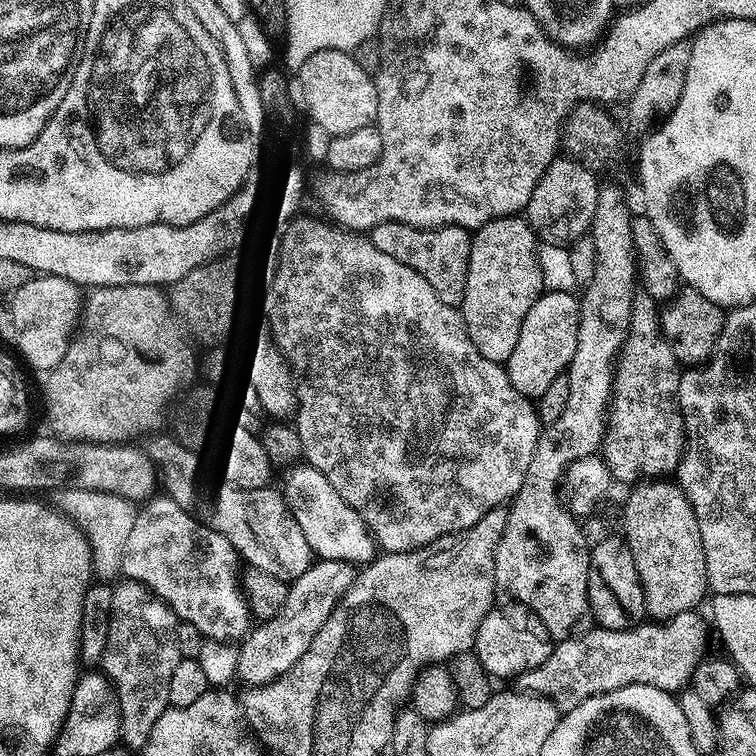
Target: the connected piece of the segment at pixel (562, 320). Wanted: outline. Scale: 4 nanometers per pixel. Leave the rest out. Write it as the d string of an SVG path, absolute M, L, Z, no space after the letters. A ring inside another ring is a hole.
M545 291L530 306L529 313L521 324L517 345L506 363L510 382L521 394L539 398L546 394L552 382L567 373L578 346L581 315L581 301L572 292Z

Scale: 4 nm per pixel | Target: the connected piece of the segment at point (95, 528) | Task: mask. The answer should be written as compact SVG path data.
M85 488L69 491L67 496L68 510L73 519L81 524L92 546L92 567L95 575L104 582L115 581L115 576L121 575L122 554L126 550L130 533L134 530L138 515L138 508L135 508L137 505L129 497L119 496L116 492L87 492Z

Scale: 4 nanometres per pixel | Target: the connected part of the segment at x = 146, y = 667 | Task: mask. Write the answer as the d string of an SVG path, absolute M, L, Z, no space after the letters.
M124 580L120 586L119 584L113 589L113 592L115 594L115 606L112 609L112 635L111 635L111 641L112 641L112 655L114 654L116 660L111 660L111 658L105 659L103 661L103 669L104 669L105 675L108 677L108 679L111 682L111 685L113 686L114 693L117 699L117 705L118 705L118 721L120 724L120 740L122 741L122 744L125 744L128 748L138 748L138 750L144 750L148 744L148 741L151 738L152 731L154 730L156 723L160 718L162 718L165 710L171 705L169 696L170 696L170 682L172 681L172 678L174 676L174 671L177 669L178 665L181 662L181 655L180 655L180 644L177 641L176 638L176 630L178 626L178 621L176 619L176 615L173 614L172 609L165 604L163 601L157 600L155 597L152 596L146 596L146 589L143 584L140 584L136 581L129 581Z

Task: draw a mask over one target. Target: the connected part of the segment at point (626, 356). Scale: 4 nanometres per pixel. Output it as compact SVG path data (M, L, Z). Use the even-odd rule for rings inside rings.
M659 339L649 352L635 348L632 342L626 343L615 365L602 459L608 465L611 479L625 480L628 486L641 478L664 478L675 473L685 452L683 418L673 411L681 373L667 339Z

